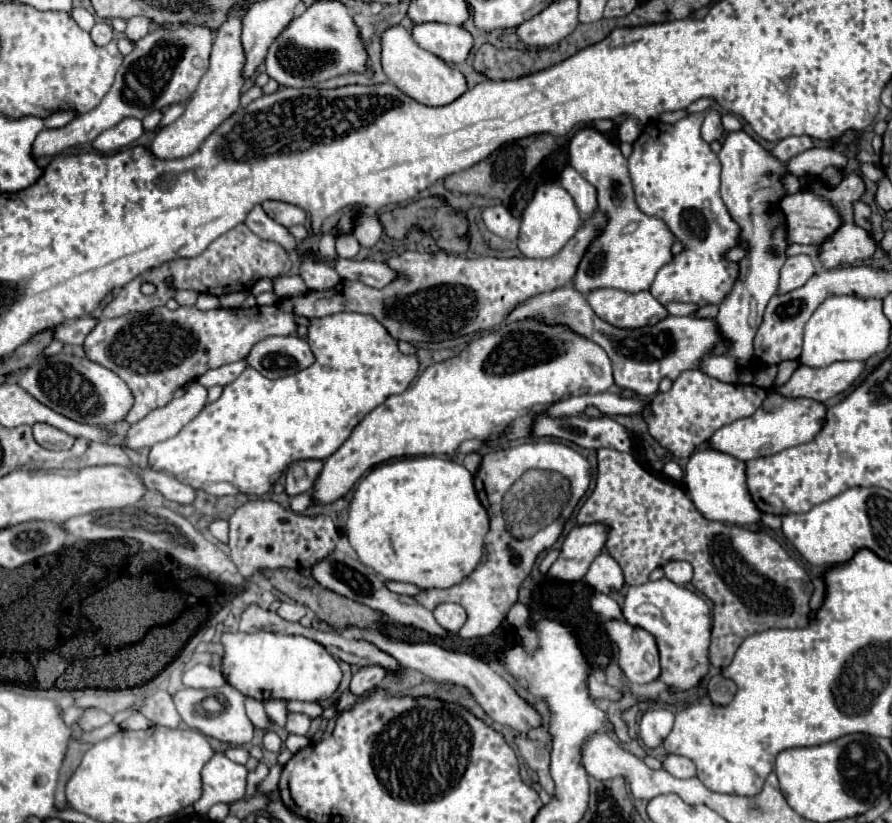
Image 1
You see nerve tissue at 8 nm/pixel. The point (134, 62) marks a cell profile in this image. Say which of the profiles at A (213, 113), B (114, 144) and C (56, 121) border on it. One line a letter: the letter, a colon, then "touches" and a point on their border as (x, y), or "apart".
A: touches (205, 71)
B: touches (114, 125)
C: touches (63, 125)

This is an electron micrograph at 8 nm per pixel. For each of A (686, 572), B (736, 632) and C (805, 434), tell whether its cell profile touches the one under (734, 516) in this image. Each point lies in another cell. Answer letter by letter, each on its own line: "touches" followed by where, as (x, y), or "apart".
A: apart
B: touches (705, 517)
C: touches (725, 453)

